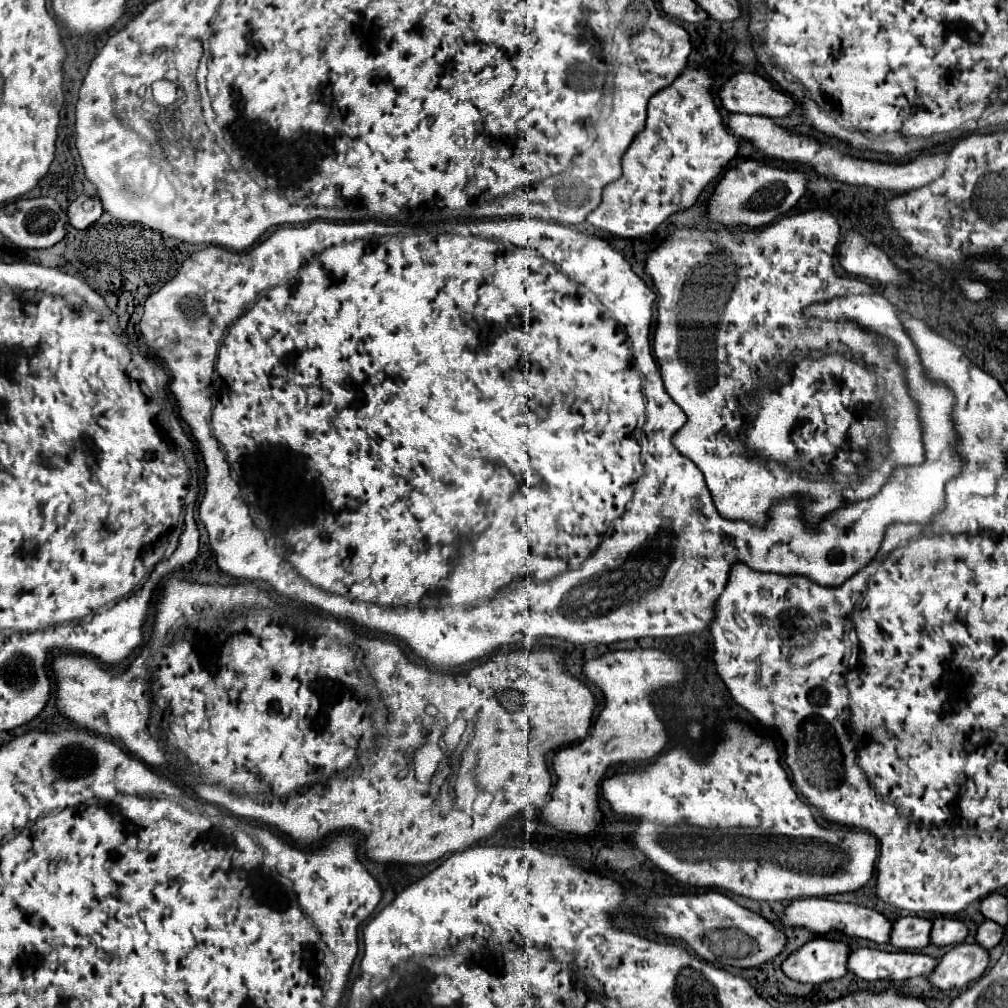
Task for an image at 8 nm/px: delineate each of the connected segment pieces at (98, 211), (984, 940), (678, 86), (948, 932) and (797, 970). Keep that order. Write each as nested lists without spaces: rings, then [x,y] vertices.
[[[78,196],[70,206],[68,206],[68,218],[74,228],[88,228],[102,216],[104,208],[98,198],[90,196]]]
[[[984,920],[978,928],[978,934],[976,934],[976,940],[980,946],[984,946],[986,950],[994,948],[1004,936],[1004,928],[1000,924],[994,924],[992,920]]]
[[[686,68],[668,88],[652,96],[648,102],[646,126],[636,134],[626,154],[622,156],[622,178],[604,188],[602,204],[588,216],[592,226],[620,238],[646,236],[654,232],[656,226],[660,226],[668,216],[694,206],[700,194],[722,176],[730,160],[736,158],[740,142],[726,130],[722,114],[714,104],[712,86],[714,76],[710,68]]]
[[[934,918],[932,922],[932,934],[930,940],[936,946],[950,946],[950,944],[960,944],[968,936],[968,926],[956,918]]]
[[[816,938],[790,954],[782,964],[788,978],[804,984],[822,984],[846,976],[846,958],[850,948],[840,940]]]

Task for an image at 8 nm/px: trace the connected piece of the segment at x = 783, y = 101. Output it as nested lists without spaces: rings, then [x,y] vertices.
[[[740,72],[732,76],[720,90],[722,106],[728,112],[758,114],[768,118],[784,118],[794,110],[794,98],[776,88],[760,74]]]

